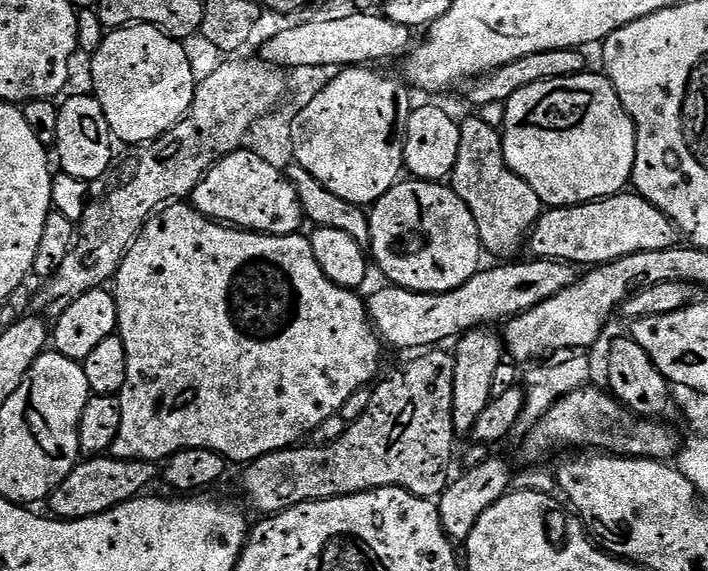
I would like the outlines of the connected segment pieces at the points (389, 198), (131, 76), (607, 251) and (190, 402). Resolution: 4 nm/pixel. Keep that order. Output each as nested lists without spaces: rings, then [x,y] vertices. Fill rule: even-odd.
[[[401,179],[381,200],[371,205],[368,221],[372,235],[370,256],[375,267],[377,264],[381,274],[388,279],[385,281],[389,285],[409,288],[411,292],[453,292],[474,273],[481,271],[482,245],[474,214],[470,214],[466,202],[462,202],[462,198],[458,198],[458,194],[447,183]]]
[[[130,24],[126,28],[109,31],[100,42],[92,60],[94,95],[106,114],[113,137],[129,146],[150,145],[166,135],[190,112],[198,75],[192,69],[185,45],[152,24]]]
[[[625,190],[617,196],[607,196],[605,200],[595,200],[589,204],[572,204],[568,208],[548,208],[531,230],[530,248],[532,244],[532,252],[536,255],[533,257],[544,262],[599,266],[614,262],[618,258],[626,258],[630,254],[646,254],[646,250],[677,247],[680,239],[680,230],[676,227],[676,223],[666,214],[662,214],[658,206],[654,206],[635,191]]]
[[[172,202],[164,206],[156,212],[155,215],[149,217],[145,222],[144,228],[140,232],[140,236],[133,243],[131,249],[125,255],[124,260],[117,269],[114,277],[114,295],[116,298],[116,309],[118,310],[118,322],[116,327],[118,334],[122,338],[122,342],[126,346],[126,386],[122,386],[119,394],[120,409],[122,410],[122,422],[118,430],[118,438],[114,438],[110,449],[111,455],[118,460],[147,460],[149,462],[163,462],[169,456],[173,456],[176,452],[181,452],[187,448],[205,448],[206,450],[214,450],[218,454],[222,454],[224,459],[233,465],[247,466],[252,461],[262,458],[271,452],[283,452],[286,448],[299,445],[300,440],[307,432],[312,432],[315,428],[320,428],[328,419],[339,417],[340,411],[351,396],[360,389],[367,389],[381,375],[380,372],[380,348],[382,349],[382,341],[376,335],[375,328],[372,327],[372,321],[368,314],[365,297],[359,291],[350,288],[340,288],[336,284],[330,282],[330,278],[326,278],[326,274],[322,274],[322,266],[318,266],[318,258],[314,258],[314,250],[312,249],[312,241],[307,235],[293,234],[291,236],[269,236],[267,232],[250,232],[243,228],[229,226],[217,221],[211,220],[209,216],[204,216],[197,208],[193,208],[188,202]]]

